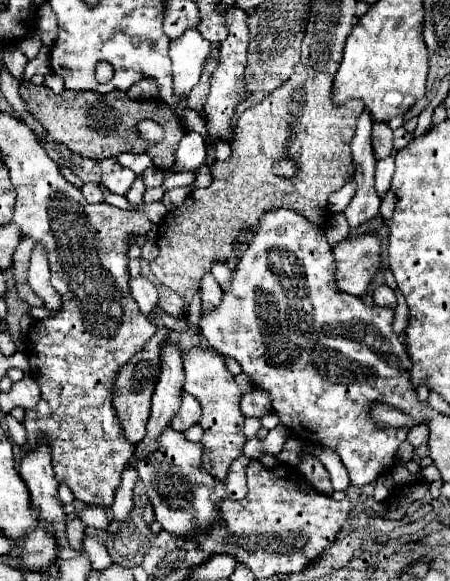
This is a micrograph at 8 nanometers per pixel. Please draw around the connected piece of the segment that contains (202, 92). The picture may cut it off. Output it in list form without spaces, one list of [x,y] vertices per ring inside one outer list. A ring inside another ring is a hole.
[[[213,47],[211,53],[209,53],[209,59],[205,61],[205,67],[203,67],[203,73],[201,73],[201,79],[199,83],[191,89],[189,93],[189,109],[197,111],[201,117],[203,117],[203,105],[205,105],[205,99],[209,95],[209,83],[211,83],[211,75],[217,67],[217,57],[219,57],[219,47]]]

